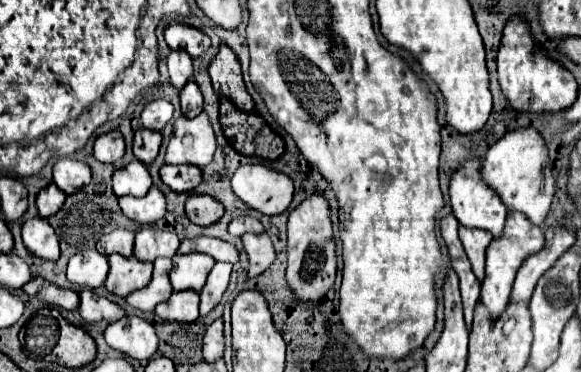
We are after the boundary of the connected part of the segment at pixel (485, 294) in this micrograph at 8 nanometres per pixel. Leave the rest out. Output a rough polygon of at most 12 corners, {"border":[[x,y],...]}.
{"border":[[509,213],[503,237],[487,247],[479,303],[499,319],[517,269],[545,237]]}

